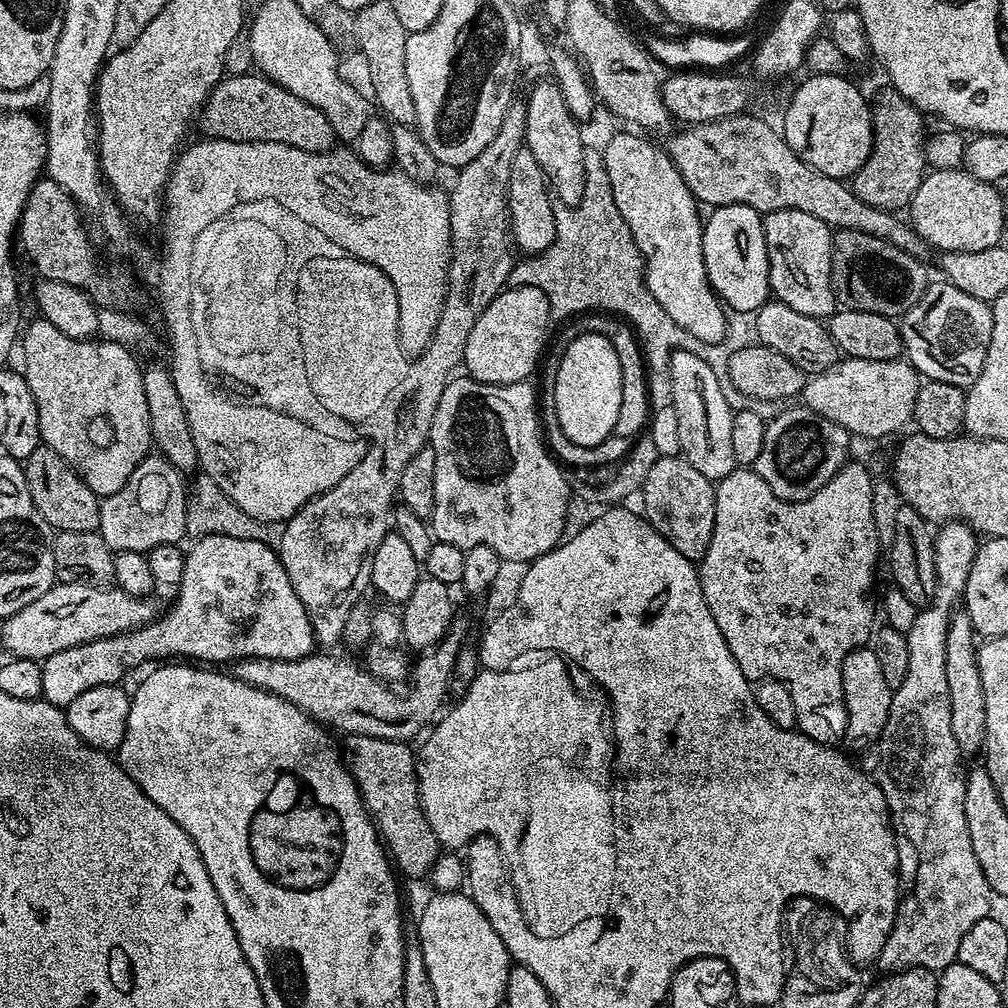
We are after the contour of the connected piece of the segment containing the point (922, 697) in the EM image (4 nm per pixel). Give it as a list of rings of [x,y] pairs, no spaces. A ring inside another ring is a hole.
[[[944,522],[939,525],[939,528],[934,536],[934,543],[936,545],[936,589],[934,590],[934,598],[928,607],[917,611],[916,617],[914,618],[914,626],[910,626],[910,630],[906,633],[908,645],[910,646],[910,670],[906,674],[906,682],[902,682],[902,686],[898,686],[893,691],[892,705],[890,706],[890,714],[888,715],[886,726],[882,730],[880,739],[875,741],[870,748],[870,753],[872,752],[872,768],[870,767],[870,775],[872,779],[875,780],[876,785],[880,787],[882,794],[886,798],[886,802],[888,803],[888,815],[894,825],[895,831],[899,833],[903,839],[905,836],[905,838],[916,847],[916,856],[920,859],[916,864],[916,908],[907,908],[907,906],[904,906],[899,909],[896,921],[892,927],[890,938],[886,938],[886,946],[882,946],[882,954],[878,961],[878,968],[881,968],[881,973],[884,974],[902,972],[906,968],[930,968],[939,970],[946,967],[947,964],[957,963],[956,955],[958,954],[958,942],[962,942],[966,930],[970,930],[970,926],[974,926],[974,922],[986,918],[993,911],[991,908],[992,900],[994,901],[994,893],[991,886],[986,882],[986,874],[982,874],[982,866],[978,864],[978,858],[974,856],[974,846],[970,846],[970,830],[966,830],[966,806],[964,805],[964,782],[966,779],[966,772],[965,769],[960,769],[962,757],[958,742],[954,742],[954,730],[950,722],[950,690],[946,690],[946,634],[948,633],[948,622],[952,619],[952,613],[957,605],[961,603],[964,595],[966,578],[970,574],[970,566],[976,557],[978,536],[967,524],[961,524],[959,522]]]

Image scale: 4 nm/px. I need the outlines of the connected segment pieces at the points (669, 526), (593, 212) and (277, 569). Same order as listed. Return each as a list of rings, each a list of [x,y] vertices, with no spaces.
[[[683,455],[660,456],[658,462],[646,474],[642,489],[644,508],[642,515],[649,526],[658,530],[682,558],[699,562],[704,559],[714,534],[714,510],[716,509],[716,489],[713,481],[707,480]]]
[[[599,147],[587,149],[584,174],[583,198],[577,204],[565,207],[556,215],[554,242],[550,242],[550,246],[544,252],[529,255],[521,264],[519,261],[513,267],[511,283],[516,286],[529,284],[542,290],[542,294],[546,294],[548,299],[548,311],[553,321],[564,319],[567,321],[577,314],[588,314],[593,310],[623,318],[634,329],[649,369],[667,369],[668,357],[673,352],[703,353],[706,345],[698,338],[694,338],[694,334],[682,330],[682,326],[678,326],[678,322],[674,322],[674,318],[670,318],[670,314],[662,310],[662,306],[656,301],[654,294],[650,294],[647,284],[644,283],[644,255],[634,242],[634,234],[630,234],[630,226],[626,226],[626,218],[618,214],[618,205],[614,203],[613,190],[610,186],[610,174],[606,174],[604,157]]]
[[[201,536],[195,541],[196,544],[186,552],[186,571],[182,574],[182,582],[175,589],[176,601],[168,608],[168,613],[157,615],[155,620],[144,625],[142,628],[136,628],[132,632],[120,632],[117,636],[107,636],[101,640],[91,640],[85,644],[78,646],[70,646],[70,650],[58,650],[58,654],[48,656],[42,661],[42,697],[48,703],[53,704],[56,708],[64,710],[70,702],[74,702],[74,698],[78,698],[78,694],[82,694],[85,690],[92,690],[94,686],[106,686],[107,684],[119,685],[120,679],[127,674],[131,668],[136,668],[139,664],[144,664],[147,660],[152,660],[155,656],[164,656],[167,652],[189,652],[192,656],[209,656],[212,660],[228,660],[227,662],[235,662],[243,660],[247,657],[254,658],[274,658],[275,660],[297,660],[303,656],[313,655],[314,649],[317,647],[316,639],[312,636],[312,627],[310,620],[306,614],[306,610],[302,606],[302,602],[298,598],[298,594],[294,594],[294,586],[290,582],[290,578],[286,574],[286,570],[282,566],[277,549],[271,544],[263,544],[262,542],[250,542],[246,538],[226,538],[225,536]]]

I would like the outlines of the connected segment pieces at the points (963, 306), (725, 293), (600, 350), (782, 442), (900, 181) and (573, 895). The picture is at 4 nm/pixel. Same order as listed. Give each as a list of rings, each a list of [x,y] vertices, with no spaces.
[[[947,282],[929,283],[928,288],[910,306],[910,310],[899,317],[898,327],[900,336],[904,340],[904,352],[906,359],[921,377],[938,382],[950,382],[962,389],[969,389],[972,383],[982,374],[982,366],[986,362],[986,350],[990,346],[990,334],[992,333],[992,309],[989,301],[970,298],[970,294],[958,290],[958,286]]]
[[[745,204],[713,207],[711,212],[712,217],[703,221],[702,238],[708,282],[712,285],[712,291],[733,313],[755,314],[770,299],[768,247],[761,213]]]
[[[587,332],[567,342],[552,384],[552,400],[556,403],[554,420],[570,442],[593,448],[615,430],[622,401],[622,366],[614,346],[602,334]]]
[[[785,407],[777,416],[767,421],[766,442],[762,442],[762,454],[758,454],[754,471],[783,500],[805,500],[814,495],[838,470],[849,463],[848,440],[850,434],[838,422],[822,418],[822,414],[809,408]]]
[[[891,86],[871,97],[872,110],[872,149],[866,162],[851,177],[850,187],[855,196],[862,198],[875,208],[885,208],[888,212],[896,212],[900,208],[907,209],[912,203],[918,186],[926,175],[926,157],[924,146],[925,113],[915,108],[898,90]]]
[[[563,659],[541,660],[544,661],[534,665],[533,668],[520,668],[514,672],[481,670],[471,686],[461,695],[464,697],[448,713],[445,711],[435,721],[434,727],[427,733],[428,741],[421,746],[420,752],[418,748],[416,781],[420,784],[420,805],[426,814],[426,822],[430,822],[430,830],[434,830],[440,845],[448,850],[460,850],[475,836],[494,838],[510,869],[512,884],[516,888],[516,897],[522,906],[522,914],[526,918],[528,929],[538,934],[540,940],[557,940],[562,934],[587,925],[590,917],[604,912],[604,904],[608,904],[608,884],[612,884],[612,848],[608,848],[608,795],[598,794],[594,786],[586,786],[585,783],[578,781],[574,771],[568,768],[568,764],[579,760],[579,750],[584,745],[602,743],[606,740],[604,734],[606,708],[605,705],[603,708],[594,697],[583,696],[572,685],[572,676],[568,673],[569,665]]]

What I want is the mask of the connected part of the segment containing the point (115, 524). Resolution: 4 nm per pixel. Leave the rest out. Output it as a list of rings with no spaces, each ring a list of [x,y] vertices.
[[[150,454],[135,468],[122,490],[101,499],[98,531],[113,553],[146,554],[154,546],[180,544],[185,539],[187,487],[183,480],[183,475],[168,460]]]

